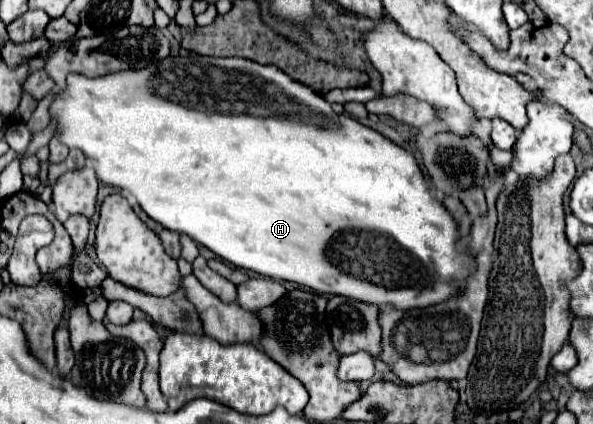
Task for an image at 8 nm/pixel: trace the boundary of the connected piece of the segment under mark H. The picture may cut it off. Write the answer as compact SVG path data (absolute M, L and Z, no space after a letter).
M190 54L184 58L168 56L156 62L156 66L120 70L96 78L68 74L66 88L54 94L54 100L50 104L50 118L56 120L54 134L60 138L60 142L68 148L82 150L104 186L128 190L152 220L178 234L188 234L194 242L210 248L216 256L234 264L236 268L252 270L274 280L290 280L320 294L348 296L378 306L394 304L408 310L414 306L430 306L430 302L440 302L440 298L450 298L450 294L454 294L454 290L462 286L466 270L474 266L474 262L466 262L464 252L458 252L456 222L446 212L446 208L430 196L416 158L376 130L362 126L354 118L346 114L334 114L330 104L320 94L292 80L276 66L262 66L246 58L212 58Z

